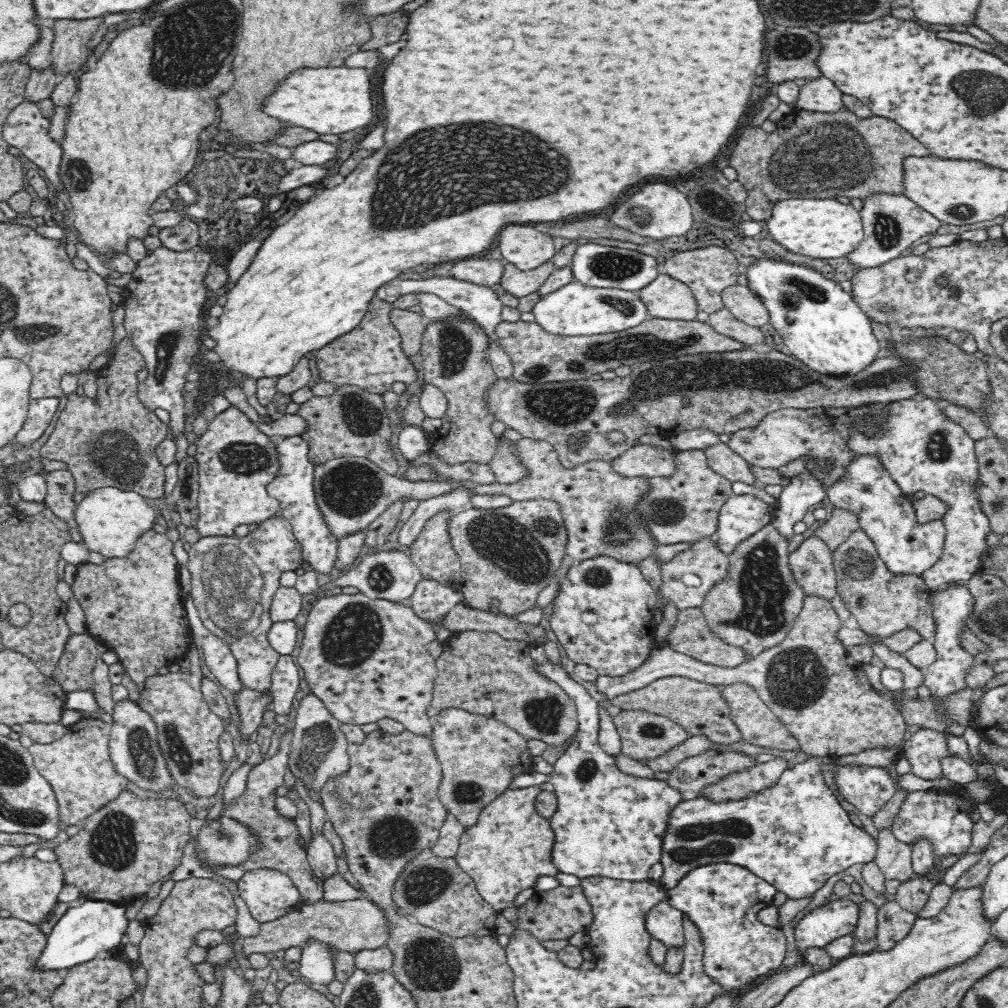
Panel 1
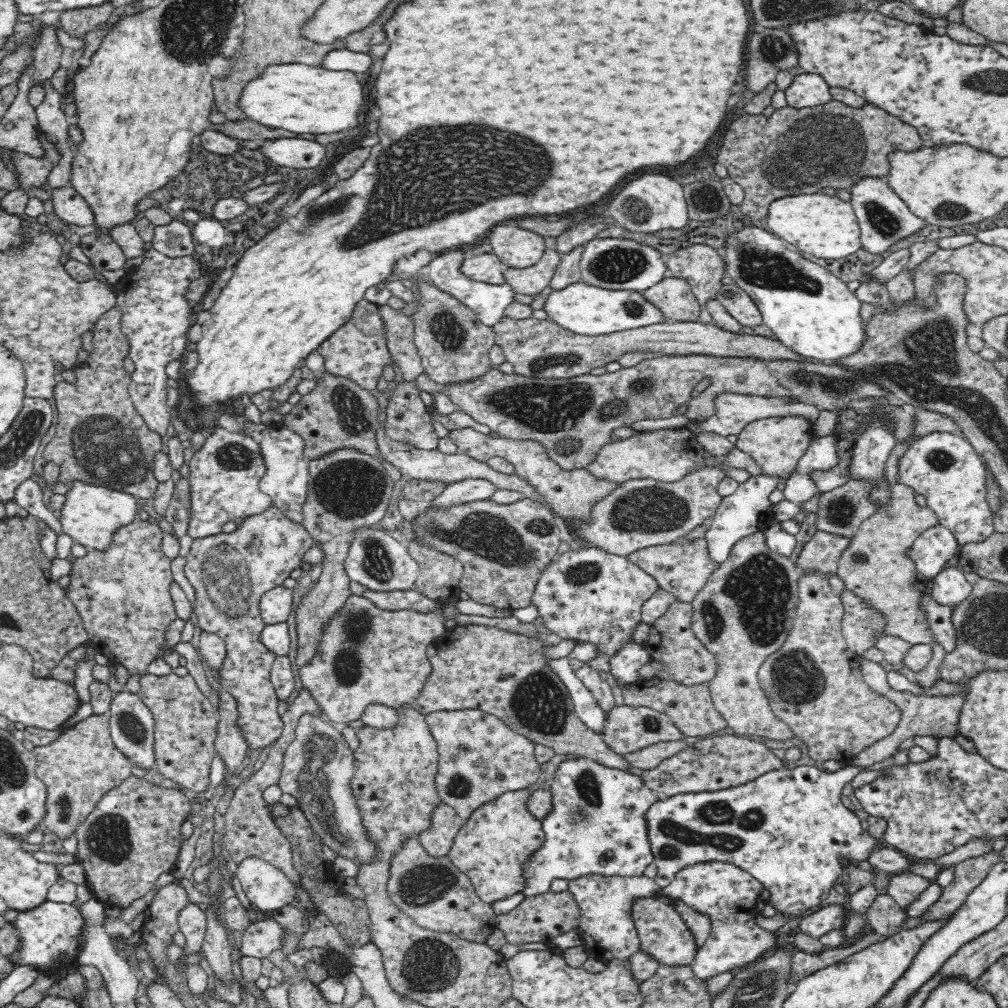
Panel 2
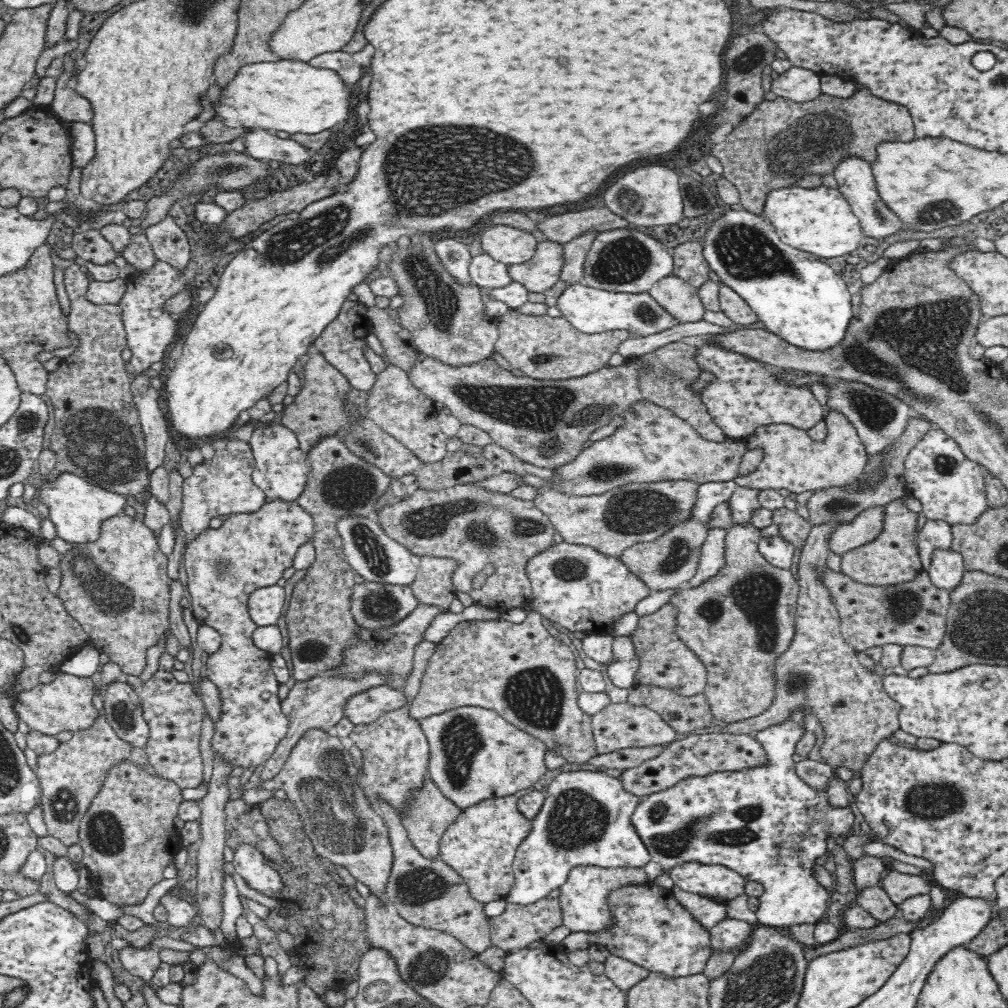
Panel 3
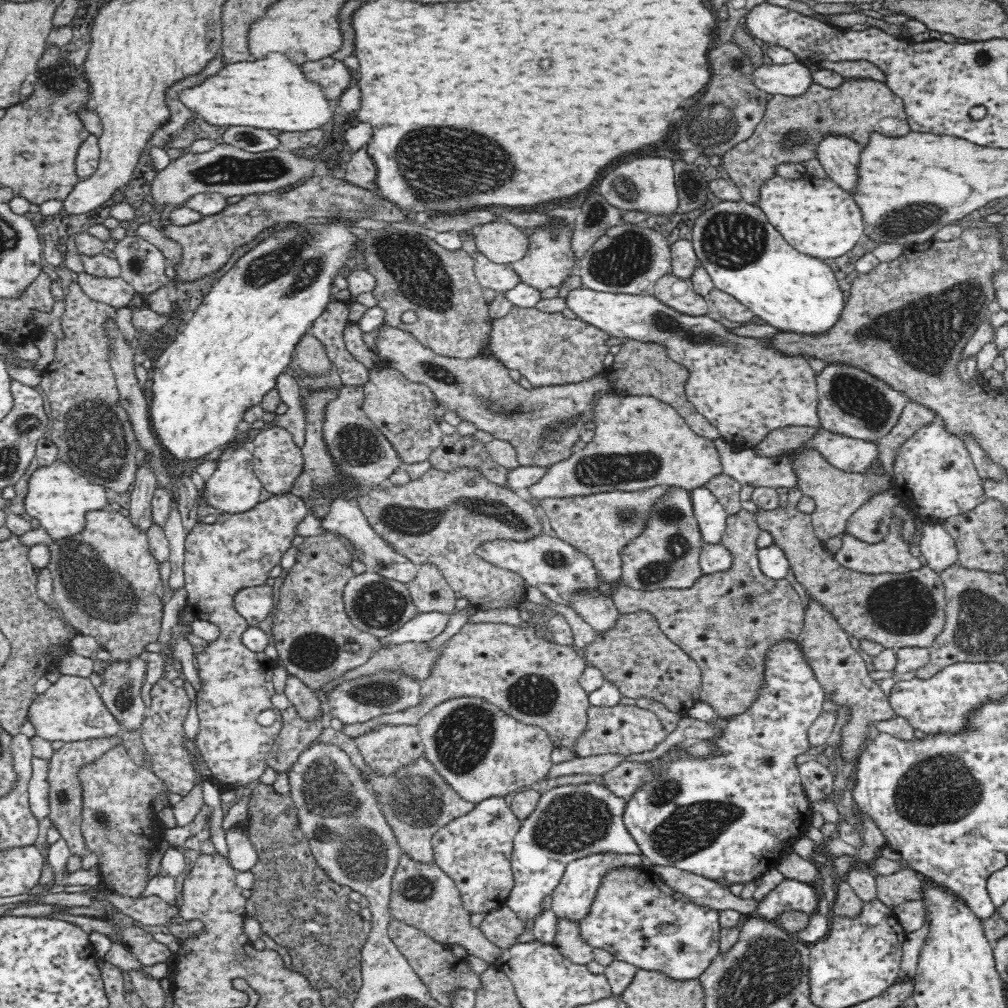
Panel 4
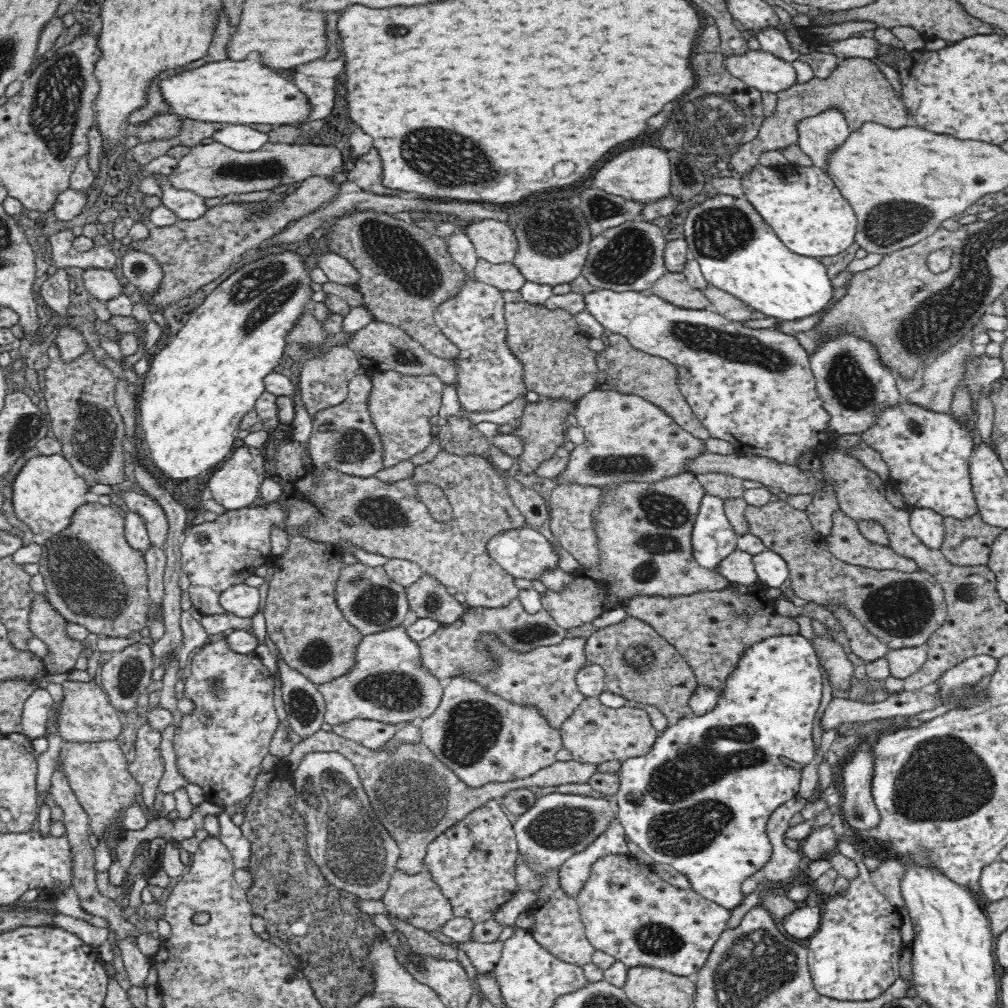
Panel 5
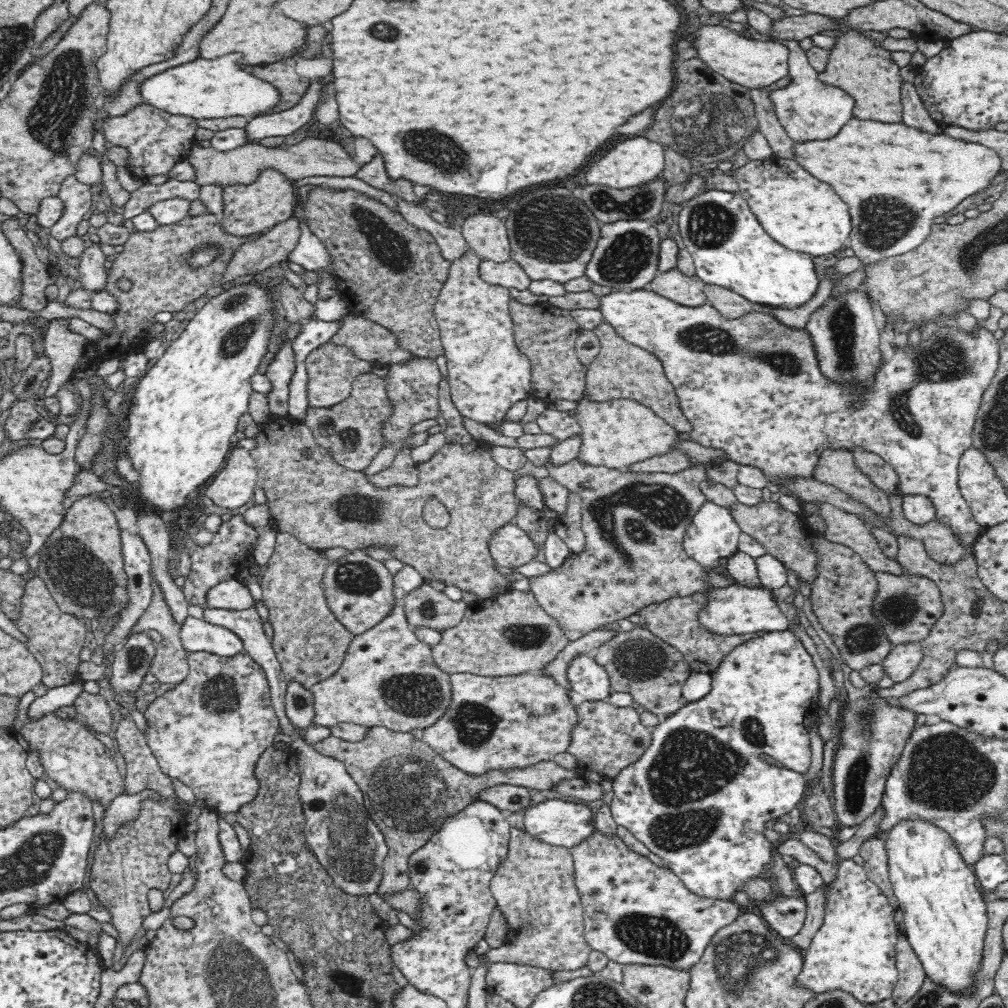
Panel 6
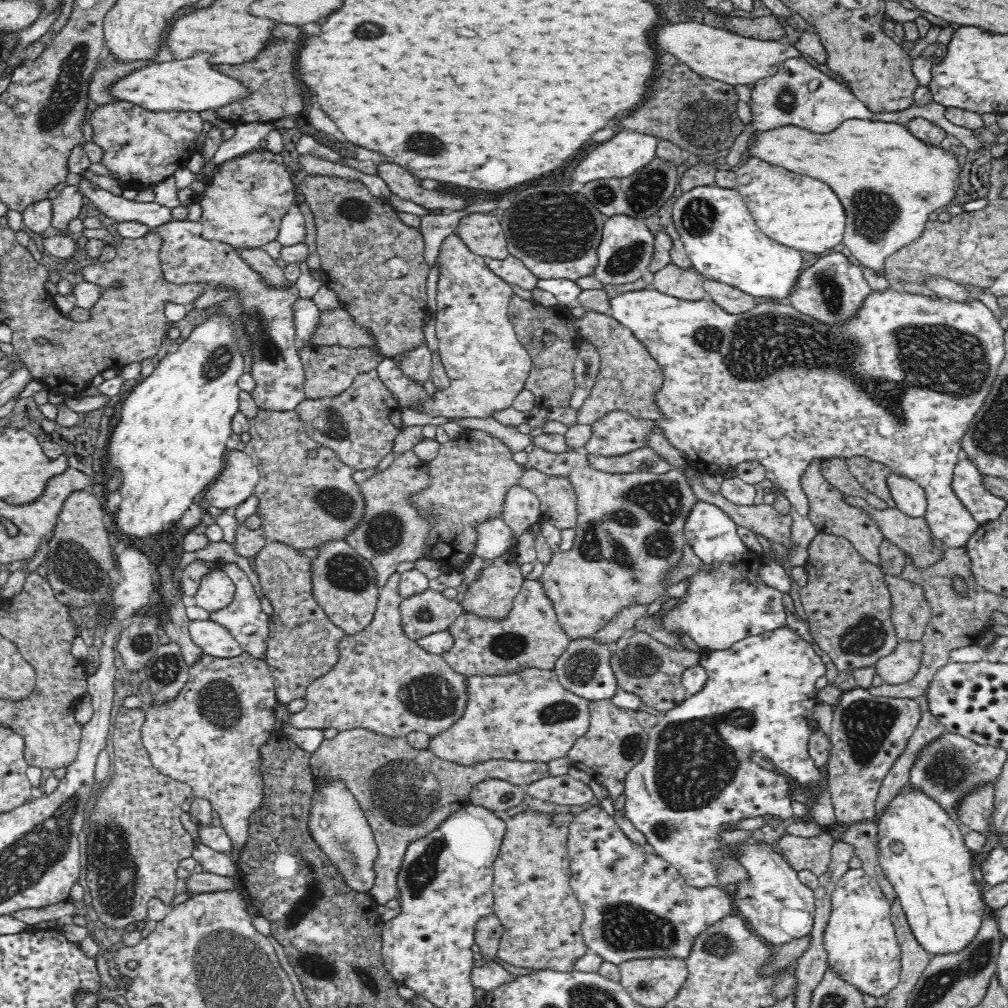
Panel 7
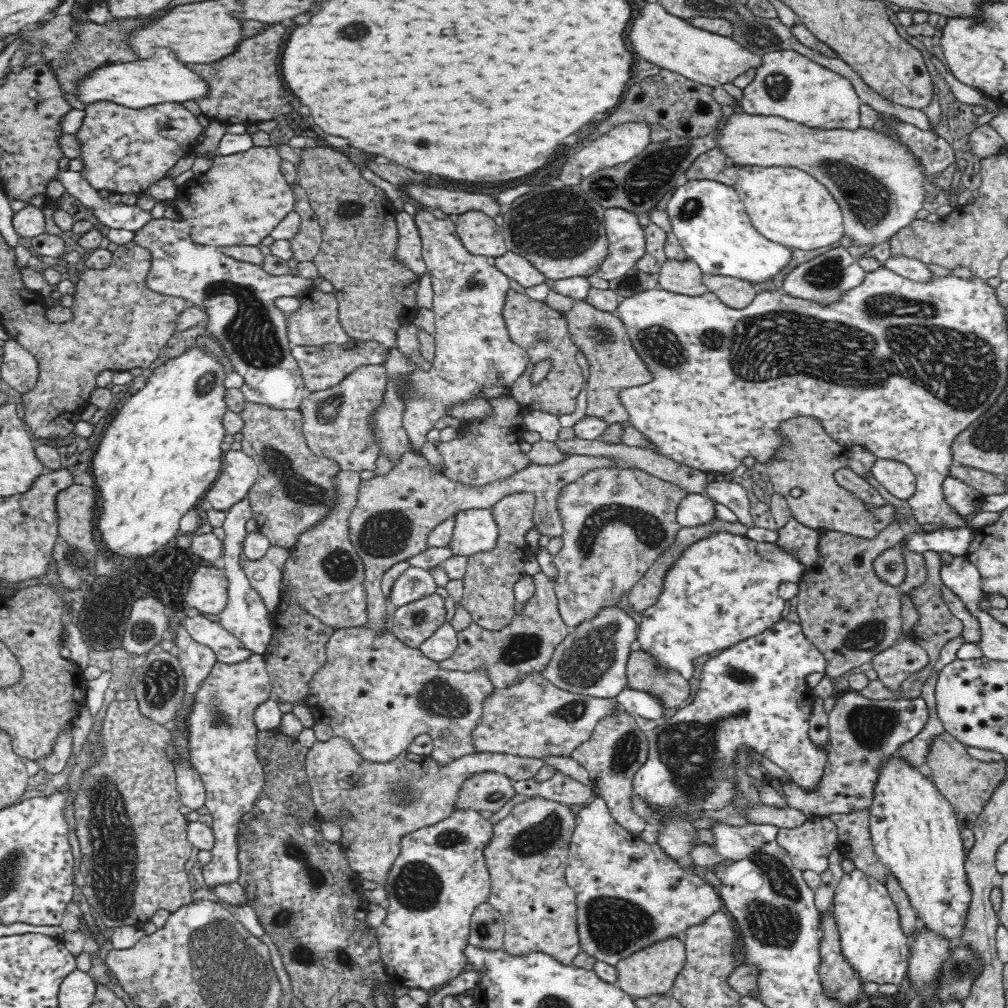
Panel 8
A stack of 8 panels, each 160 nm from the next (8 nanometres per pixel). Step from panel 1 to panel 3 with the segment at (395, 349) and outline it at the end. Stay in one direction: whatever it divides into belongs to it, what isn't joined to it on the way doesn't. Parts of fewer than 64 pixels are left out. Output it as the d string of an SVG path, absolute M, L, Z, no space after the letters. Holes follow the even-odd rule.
M356 299L343 303L343 307L340 308L336 318L320 332L320 336L315 338L315 345L319 352L324 355L324 358L350 381L350 385L354 389L367 392L374 387L376 374L370 370L366 358L362 358L364 356L362 348L366 344L364 336L371 331L371 326L368 320L366 320L366 312L368 312L366 308Z

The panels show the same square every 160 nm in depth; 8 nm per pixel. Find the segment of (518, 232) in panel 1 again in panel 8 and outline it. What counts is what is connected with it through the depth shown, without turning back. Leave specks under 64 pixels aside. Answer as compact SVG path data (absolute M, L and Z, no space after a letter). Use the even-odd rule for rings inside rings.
M468 211L458 215L455 225L464 248L473 255L494 260L509 251L494 219L483 212Z

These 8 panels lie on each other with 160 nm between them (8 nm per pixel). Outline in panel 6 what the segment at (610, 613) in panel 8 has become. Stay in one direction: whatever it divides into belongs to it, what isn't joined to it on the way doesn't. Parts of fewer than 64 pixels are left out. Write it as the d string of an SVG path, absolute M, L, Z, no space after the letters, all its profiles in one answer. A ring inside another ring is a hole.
M593 653L580 654L570 660L567 676L569 688L586 701L607 700L612 692L606 668L596 662Z

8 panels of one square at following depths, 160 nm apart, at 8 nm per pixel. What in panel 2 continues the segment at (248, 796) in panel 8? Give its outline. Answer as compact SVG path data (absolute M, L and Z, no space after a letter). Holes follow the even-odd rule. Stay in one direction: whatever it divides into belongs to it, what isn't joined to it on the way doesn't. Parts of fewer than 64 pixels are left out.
M272 506L262 514L240 521L240 526L235 532L194 539L186 557L184 572L195 590L194 611L198 618L198 626L203 631L217 634L226 645L226 658L222 662L223 670L218 679L222 690L232 693L238 700L240 723L249 752L272 744L283 729L281 716L276 711L279 700L270 680L271 668L277 654L260 640L267 625L260 614L261 596L264 596L264 592L280 586L284 580L290 580L290 572L301 568L304 552L312 543L313 537L303 526L292 523L278 507Z

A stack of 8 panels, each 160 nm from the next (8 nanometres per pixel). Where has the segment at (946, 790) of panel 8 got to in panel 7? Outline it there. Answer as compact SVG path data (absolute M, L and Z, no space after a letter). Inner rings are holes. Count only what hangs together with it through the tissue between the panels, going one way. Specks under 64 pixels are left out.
M994 782L978 784L952 808L953 816L965 829L974 830L984 835L992 818L992 800L994 800Z

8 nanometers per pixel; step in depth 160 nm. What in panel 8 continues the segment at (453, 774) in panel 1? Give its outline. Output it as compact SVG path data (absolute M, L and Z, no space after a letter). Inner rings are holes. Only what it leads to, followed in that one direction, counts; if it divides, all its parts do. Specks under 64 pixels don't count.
M536 673L511 687L496 689L485 700L482 718L471 735L478 753L496 752L540 759L542 756L570 757L575 748L592 736L599 720L618 711L624 710L615 699L568 692Z

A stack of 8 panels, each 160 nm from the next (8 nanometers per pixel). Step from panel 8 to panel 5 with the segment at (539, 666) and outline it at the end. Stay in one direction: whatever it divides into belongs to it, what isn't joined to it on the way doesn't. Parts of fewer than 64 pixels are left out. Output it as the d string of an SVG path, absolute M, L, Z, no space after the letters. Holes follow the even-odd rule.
M518 597L511 600L506 607L474 608L469 606L456 622L448 626L441 626L428 638L417 641L417 645L421 650L421 665L443 682L450 678L470 676L470 674L484 676L484 674L488 674L488 672L494 672L494 670L500 668L499 658L497 658L497 656L487 648L487 644L483 642L483 638L492 633L498 635L498 641L500 641L502 645L506 645L508 649L516 651L516 653L527 653L533 651L535 648L560 644L561 640L566 639L567 630L562 628L544 608L536 613L528 613L522 603L520 603Z

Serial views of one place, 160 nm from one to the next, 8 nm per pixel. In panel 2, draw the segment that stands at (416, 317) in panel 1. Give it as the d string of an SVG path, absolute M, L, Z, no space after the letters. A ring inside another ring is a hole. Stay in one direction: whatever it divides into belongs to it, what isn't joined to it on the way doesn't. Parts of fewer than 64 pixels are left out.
M379 305L380 315L386 321L388 349L406 381L414 381L423 373L420 355L414 340L414 317L406 316L390 305Z

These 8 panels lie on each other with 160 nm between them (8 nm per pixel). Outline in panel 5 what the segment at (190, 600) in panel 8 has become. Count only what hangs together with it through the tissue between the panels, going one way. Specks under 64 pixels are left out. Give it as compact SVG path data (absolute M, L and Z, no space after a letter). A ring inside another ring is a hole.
M245 583L233 584L220 594L219 603L225 611L236 616L252 617L260 608L258 587L248 586Z

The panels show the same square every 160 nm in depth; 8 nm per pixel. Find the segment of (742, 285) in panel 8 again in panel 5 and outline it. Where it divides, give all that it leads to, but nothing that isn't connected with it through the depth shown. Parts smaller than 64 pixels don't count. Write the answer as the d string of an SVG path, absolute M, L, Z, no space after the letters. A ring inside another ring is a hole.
M707 284L702 290L712 310L731 321L746 322L752 316L753 308L733 294L721 291L719 288Z

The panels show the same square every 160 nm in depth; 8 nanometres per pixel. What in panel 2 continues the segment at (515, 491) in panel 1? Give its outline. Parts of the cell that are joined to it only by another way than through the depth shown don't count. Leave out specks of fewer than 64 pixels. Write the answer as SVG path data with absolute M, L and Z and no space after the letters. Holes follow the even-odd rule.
M462 428L462 430L453 430L449 437L453 442L457 444L459 452L462 452L468 456L487 459L490 457L504 457L508 460L509 464L512 464L515 468L515 474L523 478L525 484L527 484L541 500L544 500L555 514L560 518L563 528L564 540L566 540L571 550L582 550L582 548L590 548L590 541L585 540L583 536L583 527L587 524L587 520L591 518L592 510L596 504L600 503L600 500L604 500L606 496L611 492L620 488L620 483L612 481L610 479L602 479L597 477L590 469L573 469L563 470L549 455L547 448L536 440L512 440L508 438L492 438L488 434L482 434L482 432L476 432L472 428Z

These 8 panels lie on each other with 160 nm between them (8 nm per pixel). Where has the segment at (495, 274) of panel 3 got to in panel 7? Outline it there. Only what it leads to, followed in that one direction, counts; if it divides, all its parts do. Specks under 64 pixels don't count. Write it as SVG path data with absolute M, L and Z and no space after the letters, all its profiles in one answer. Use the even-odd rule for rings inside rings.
M508 255L504 260L496 260L485 257L488 268L496 273L496 276L509 282L512 286L520 287L531 291L537 286L539 278L532 274L532 271L515 256Z

